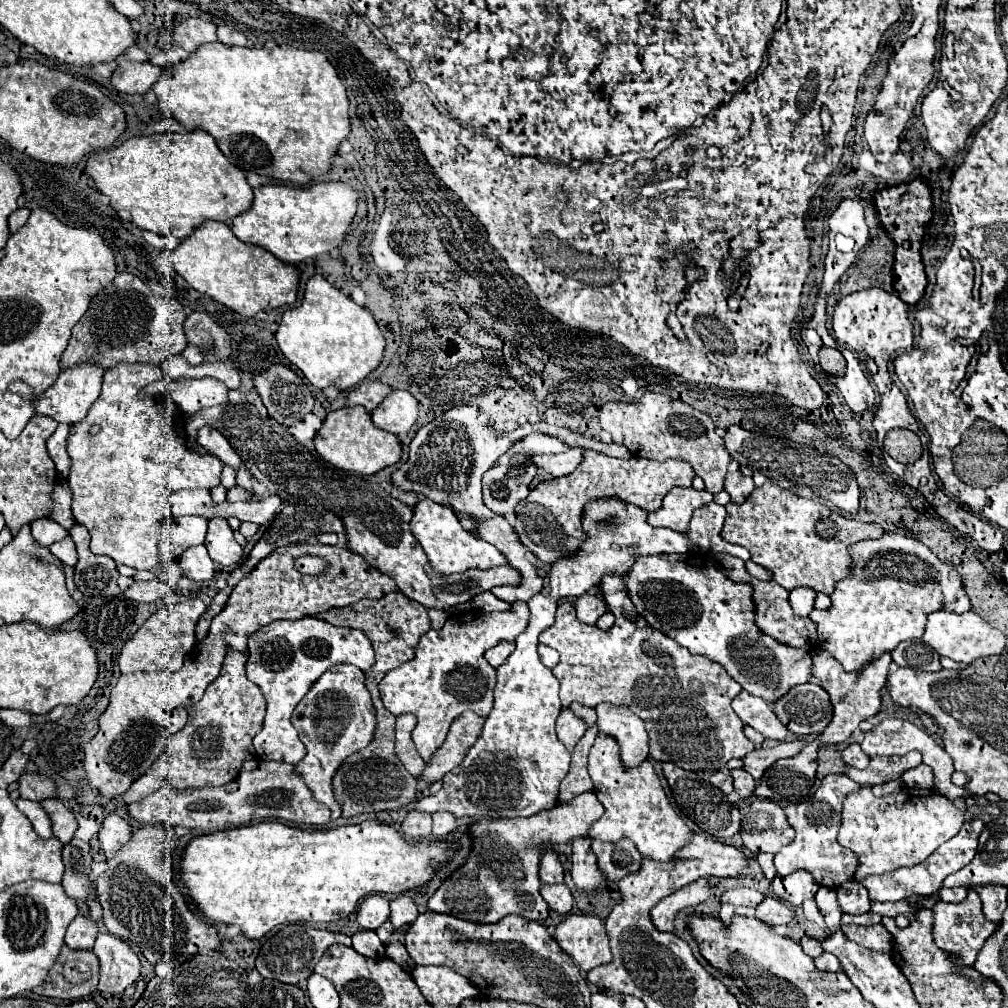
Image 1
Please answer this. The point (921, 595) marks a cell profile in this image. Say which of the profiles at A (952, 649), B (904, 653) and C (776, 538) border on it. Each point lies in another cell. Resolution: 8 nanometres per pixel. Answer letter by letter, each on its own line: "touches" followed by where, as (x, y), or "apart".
A: touches (941, 610)
B: touches (905, 640)
C: touches (851, 558)

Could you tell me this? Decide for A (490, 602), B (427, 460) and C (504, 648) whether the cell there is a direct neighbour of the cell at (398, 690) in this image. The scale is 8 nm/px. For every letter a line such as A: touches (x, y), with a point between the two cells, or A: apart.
A: touches (490, 611)
B: touches (519, 600)
C: touches (491, 648)

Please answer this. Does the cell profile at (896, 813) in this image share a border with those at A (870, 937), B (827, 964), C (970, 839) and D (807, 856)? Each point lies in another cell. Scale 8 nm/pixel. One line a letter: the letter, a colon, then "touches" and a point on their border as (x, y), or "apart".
A: apart
B: apart
C: touches (918, 863)
D: touches (839, 828)

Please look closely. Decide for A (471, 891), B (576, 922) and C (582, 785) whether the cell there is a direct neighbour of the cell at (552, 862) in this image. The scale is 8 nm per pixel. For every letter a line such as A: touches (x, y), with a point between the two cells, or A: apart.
A: touches (538, 870)
B: apart
C: apart

